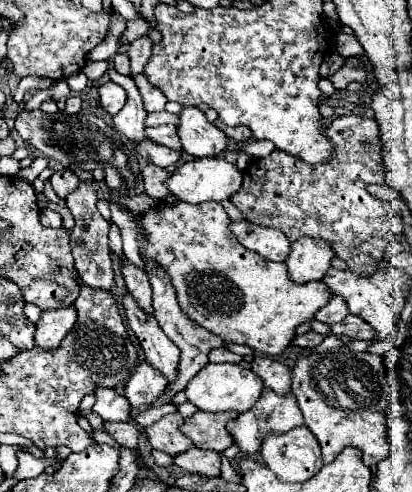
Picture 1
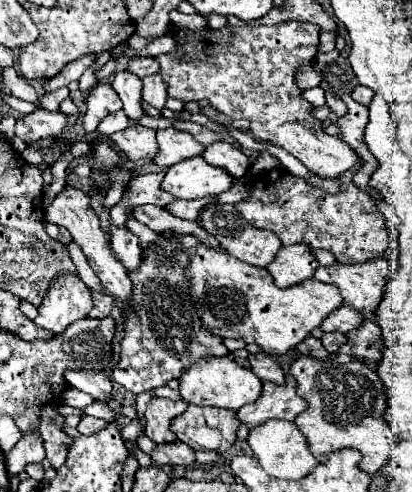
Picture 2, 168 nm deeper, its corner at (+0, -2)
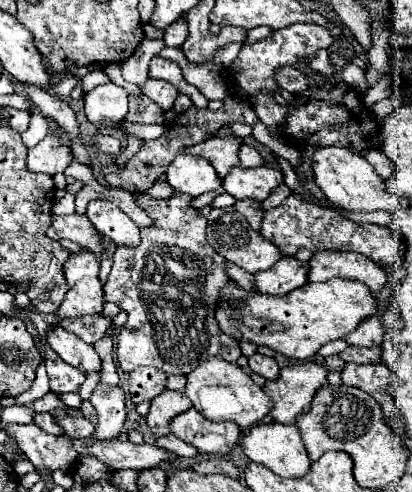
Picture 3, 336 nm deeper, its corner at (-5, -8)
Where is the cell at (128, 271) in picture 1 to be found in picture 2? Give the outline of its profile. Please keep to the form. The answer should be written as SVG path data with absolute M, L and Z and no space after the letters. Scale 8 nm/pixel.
M109 224L109 234L111 234L111 248L117 256L117 260L127 268L135 270L141 264L141 250L139 250L139 238L131 234L125 226L113 226Z

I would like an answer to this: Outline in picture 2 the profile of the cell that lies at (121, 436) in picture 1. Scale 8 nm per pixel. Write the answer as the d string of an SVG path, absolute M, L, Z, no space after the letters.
M81 416L81 422L77 424L79 434L95 434L101 428L105 428L105 422L101 418L93 418L93 416Z

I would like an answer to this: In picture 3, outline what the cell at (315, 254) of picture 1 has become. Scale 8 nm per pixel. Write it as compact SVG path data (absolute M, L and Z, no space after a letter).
M282 256L272 268L256 274L256 288L264 294L284 296L308 282L308 262Z

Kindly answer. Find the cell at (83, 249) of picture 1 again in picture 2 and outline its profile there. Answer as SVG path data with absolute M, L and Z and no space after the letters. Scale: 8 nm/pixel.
M93 292L93 310L87 314L87 318L105 318L113 310L113 298L107 294Z

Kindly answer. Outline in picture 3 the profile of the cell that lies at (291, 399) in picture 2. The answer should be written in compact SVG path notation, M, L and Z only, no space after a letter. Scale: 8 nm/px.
M316 362L282 368L280 378L268 380L264 386L264 392L274 402L268 416L280 424L296 424L298 414L310 410L312 396L326 382L326 374L328 370Z

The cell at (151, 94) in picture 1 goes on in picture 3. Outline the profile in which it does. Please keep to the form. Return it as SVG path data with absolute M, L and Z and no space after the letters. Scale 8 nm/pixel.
M150 78L148 84L144 84L140 90L144 96L148 96L152 102L156 102L162 110L170 110L178 96L178 90L172 84L164 82L164 80L154 80L154 78Z

